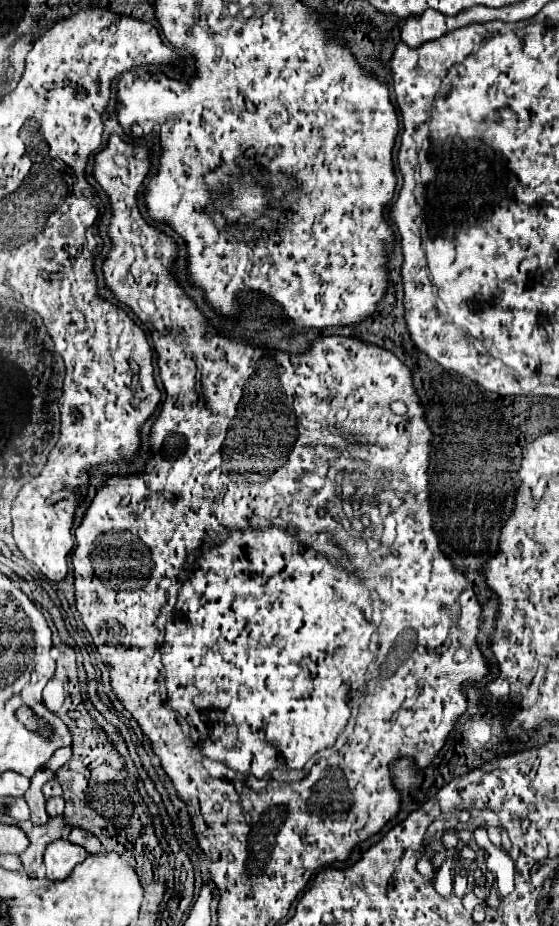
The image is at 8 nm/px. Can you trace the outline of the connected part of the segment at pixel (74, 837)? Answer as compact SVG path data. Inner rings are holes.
M72 828L68 840L70 840L72 844L84 846L88 852L100 852L100 850L102 850L100 840L98 840L92 832L88 832L88 830L84 830L84 828Z

